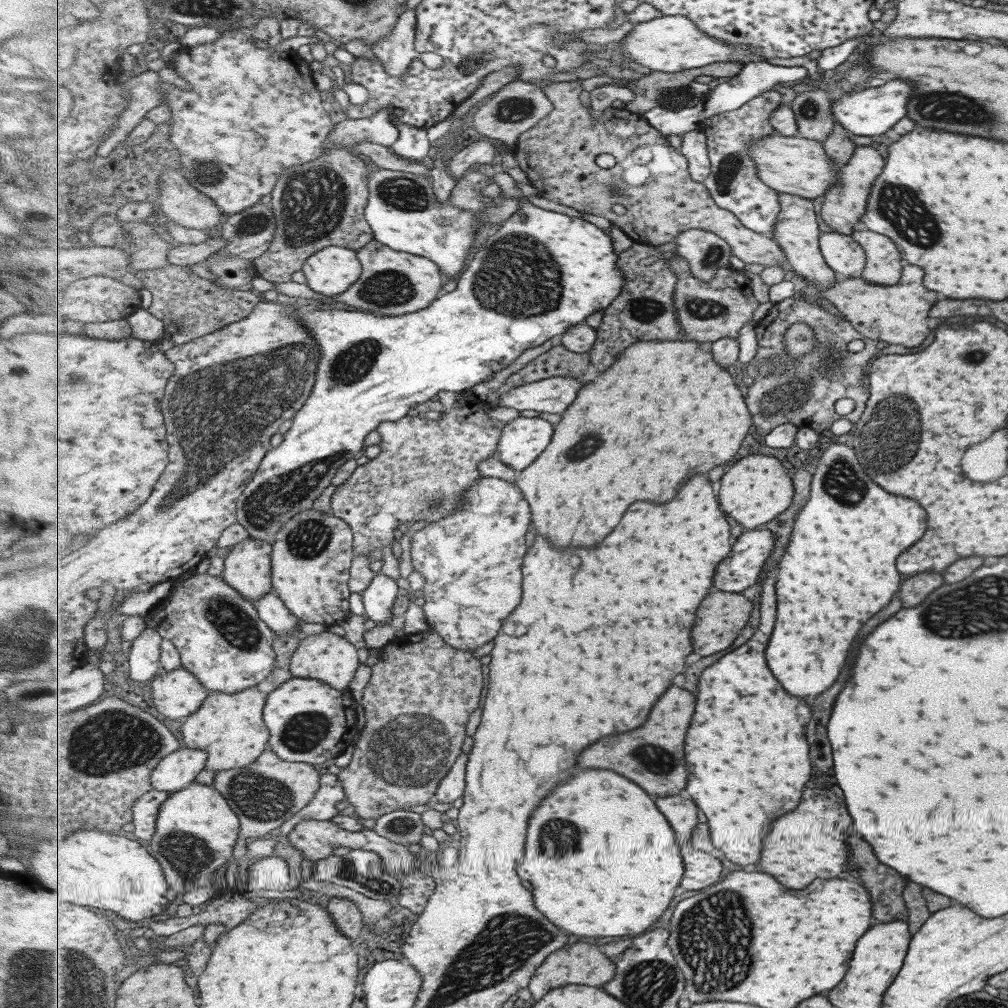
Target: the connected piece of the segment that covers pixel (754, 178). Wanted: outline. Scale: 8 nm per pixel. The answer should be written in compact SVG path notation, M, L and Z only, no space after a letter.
M769 89L752 101L729 112L719 113L700 124L699 130L707 136L712 172L705 185L720 207L738 215L742 223L751 230L766 236L774 234L782 212L780 192L771 188L761 177L757 161L751 155L751 146L763 138L774 136L776 129L771 125L771 114L781 106L783 94Z

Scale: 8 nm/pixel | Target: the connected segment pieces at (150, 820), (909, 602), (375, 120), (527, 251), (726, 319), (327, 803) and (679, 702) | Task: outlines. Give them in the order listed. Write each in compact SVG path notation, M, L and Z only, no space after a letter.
M152 789L149 793L142 796L134 807L135 830L133 835L139 839L151 841L157 833L157 820L161 811L161 806L167 802L171 794Z
M927 572L913 574L909 577L909 580L905 580L901 584L901 590L899 590L899 598L901 598L901 606L903 608L911 608L911 606L917 606L921 604L921 600L925 599L925 596L935 590L938 586L943 584L943 576L937 572Z
M381 108L379 113L367 118L345 119L336 124L330 133L327 147L349 147L355 143L367 141L383 146L391 146L399 136L395 124L391 122L391 116L385 108Z
M497 173L495 174L495 179L502 189L502 195L517 195L522 198L523 204L521 204L521 209L507 219L496 233L487 237L484 244L474 254L473 260L460 276L457 289L453 292L444 292L437 300L431 303L431 306L423 310L403 315L379 316L367 311L350 311L339 306L317 306L298 312L301 321L306 324L306 328L310 330L310 334L316 338L320 345L322 350L320 366L317 376L315 376L313 393L305 400L302 409L293 416L292 424L284 433L280 444L272 447L263 458L263 465L259 468L258 473L255 474L255 480L247 485L247 494L243 494L243 498L239 498L238 523L249 532L250 536L255 536L255 538L267 541L272 545L275 544L278 541L277 534L286 525L286 522L297 516L299 512L311 510L315 506L315 500L325 492L325 488L331 486L333 478L337 476L337 471L341 469L341 466L355 458L365 448L366 438L370 436L373 430L378 430L383 422L397 422L401 418L405 418L407 412L411 412L411 408L415 408L417 404L431 401L431 398L437 397L437 394L441 394L441 392L467 392L473 386L479 386L479 384L491 380L499 370L513 364L525 350L537 348L537 346L545 344L547 340L557 342L567 331L580 326L583 322L587 322L587 318L593 316L595 312L607 310L613 304L613 301L617 300L619 294L623 292L625 282L627 282L627 275L625 275L623 267L619 265L620 254L615 252L613 238L609 236L609 232L597 228L595 224L591 224L587 220L535 206L535 204L524 199L525 197L522 196L523 192L517 188L515 178L511 178L507 173Z
M672 254L669 263L671 269L679 275L674 296L675 307L677 307L679 323L687 331L690 340L713 344L726 337L741 337L741 331L745 326L757 325L755 310L761 306L761 302L755 298L751 280L742 271L738 272L730 266L723 266L711 282L705 282L693 276L691 266L685 258Z
M325 773L322 776L321 786L319 786L318 793L310 802L310 805L303 811L299 812L295 818L285 822L280 829L281 833L288 836L293 829L295 829L298 822L302 820L331 820L335 816L341 814L341 810L337 808L346 798L345 787L339 780L338 775Z
M671 686L659 706L651 712L649 722L641 730L633 730L621 736L611 736L589 746L579 758L581 768L603 768L615 770L633 782L639 782L649 794L675 796L685 790L689 772L685 766L685 738L695 714L695 696L689 690Z

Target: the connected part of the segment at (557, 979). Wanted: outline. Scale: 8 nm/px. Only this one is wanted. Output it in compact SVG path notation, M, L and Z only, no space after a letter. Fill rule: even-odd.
M569 944L561 950L557 950L551 954L537 970L535 978L531 980L530 992L533 992L535 1000L541 1000L545 994L549 994L555 988L567 986L567 984L585 984L585 986L603 986L607 982L611 982L617 974L617 966L597 948L591 944Z

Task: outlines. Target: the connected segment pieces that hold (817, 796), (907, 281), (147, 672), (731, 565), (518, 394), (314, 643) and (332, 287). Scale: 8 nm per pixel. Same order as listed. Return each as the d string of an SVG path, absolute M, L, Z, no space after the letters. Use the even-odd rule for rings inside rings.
M807 788L799 814L785 814L779 818L765 838L763 862L759 864L761 872L769 872L779 878L787 888L803 890L815 882L815 878L841 878L845 874L845 864L849 860L849 850L845 844L845 830L851 828L851 818L845 812L843 798L831 790ZM799 844L801 848L789 848Z
M902 266L899 280L893 285L865 282L860 277L840 278L831 288L818 294L837 308L851 327L862 336L903 348L917 348L927 338L929 310L937 302L937 294L921 286L923 270L917 266Z
M146 628L132 641L129 651L129 676L134 681L145 682L162 672L161 645L164 638L152 628Z
M766 528L744 530L739 542L735 542L731 558L727 558L723 566L719 566L715 586L725 592L743 592L755 586L761 580L775 546L777 536L771 530Z
M551 377L517 388L504 388L498 406L550 412L561 416L578 398L585 384L579 377Z
M328 630L321 633L303 636L299 648L295 651L291 660L291 672L297 678L313 678L331 686L337 690L346 691L355 678L357 666L359 666L358 646L353 646L347 637L332 634Z
M328 246L306 260L302 268L315 292L327 297L346 293L363 274L358 251L344 246Z

